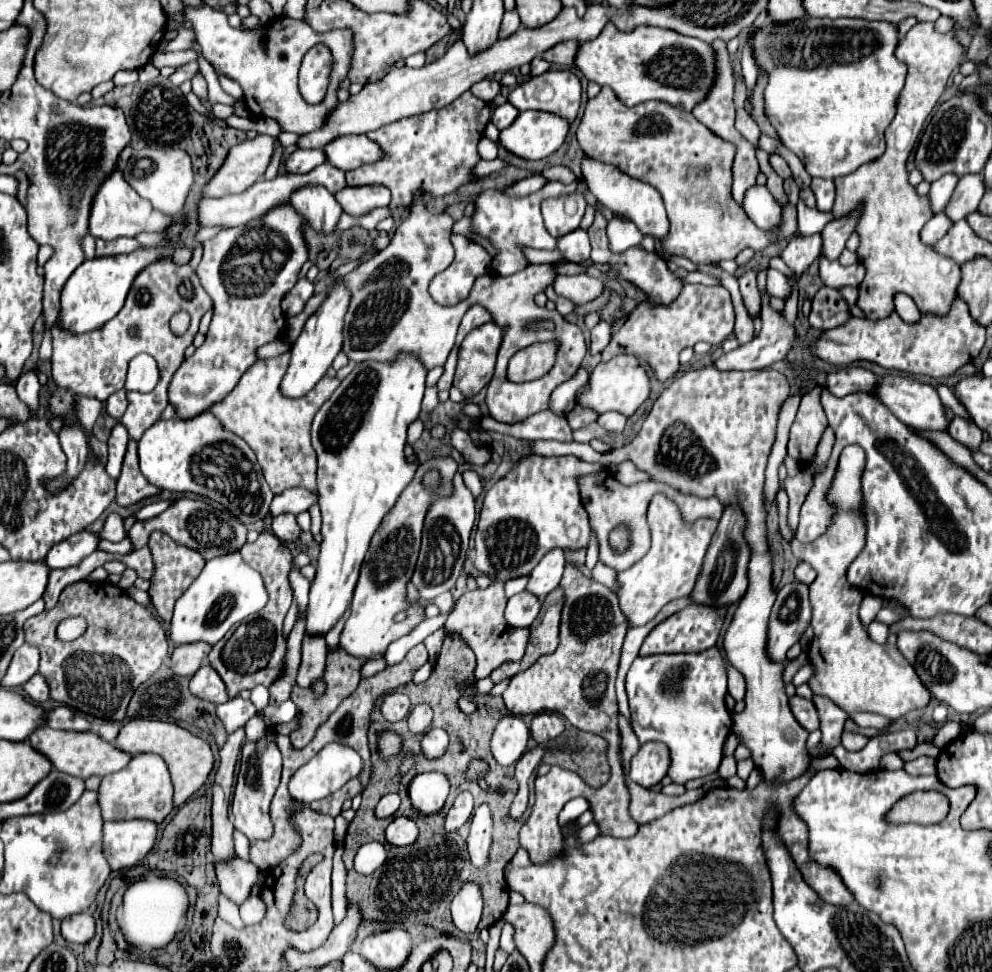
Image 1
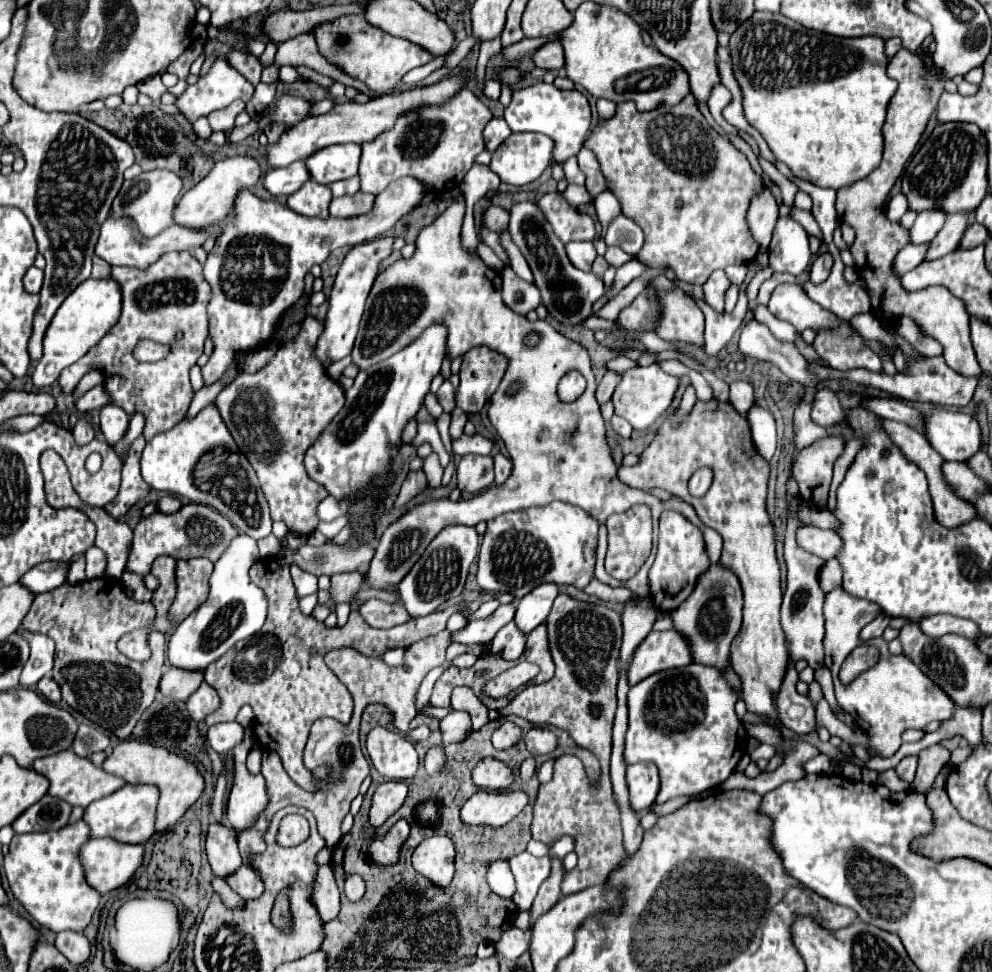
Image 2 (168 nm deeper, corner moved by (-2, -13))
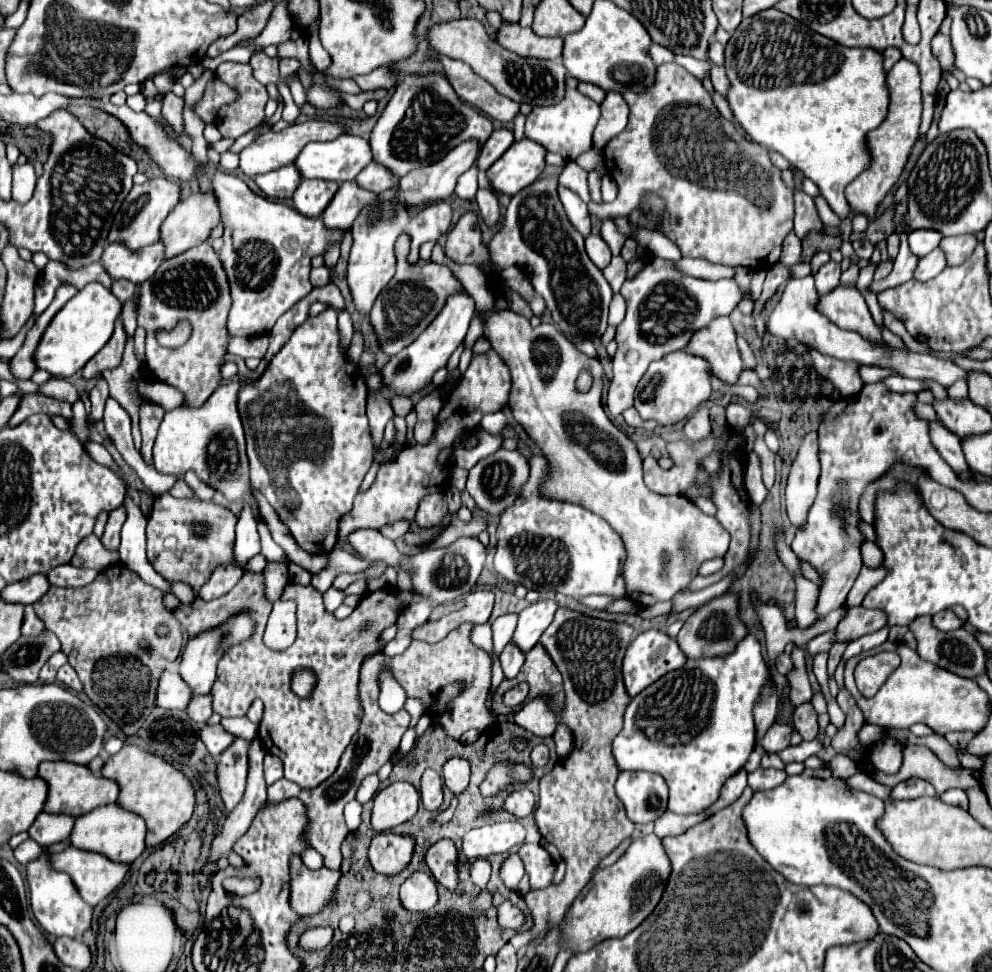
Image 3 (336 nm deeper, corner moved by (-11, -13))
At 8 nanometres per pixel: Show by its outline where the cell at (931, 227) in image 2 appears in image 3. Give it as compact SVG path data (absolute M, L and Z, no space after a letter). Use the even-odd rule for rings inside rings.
M911 231L909 233L909 249L915 257L925 257L931 253L941 241L939 231Z

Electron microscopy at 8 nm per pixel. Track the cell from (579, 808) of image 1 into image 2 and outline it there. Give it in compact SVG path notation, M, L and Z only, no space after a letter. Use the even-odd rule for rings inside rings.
M562 835L562 837L550 847L550 855L556 855L556 857L564 857L564 855L568 855L570 851L574 851L574 837L570 837L570 835Z

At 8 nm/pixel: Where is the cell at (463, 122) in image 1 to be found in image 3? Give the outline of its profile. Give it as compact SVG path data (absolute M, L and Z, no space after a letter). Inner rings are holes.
M411 75L395 87L387 107L377 119L371 133L371 151L375 161L403 177L415 167L439 161L443 155L447 155L447 151L471 137L485 143L491 131L491 119L469 103L461 101L443 75Z

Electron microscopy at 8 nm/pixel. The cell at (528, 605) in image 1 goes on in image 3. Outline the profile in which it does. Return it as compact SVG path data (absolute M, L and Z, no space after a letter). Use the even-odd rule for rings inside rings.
M509 643L503 649L501 657L499 657L499 663L501 663L505 679L515 679L519 669L521 669L521 665L523 665L523 661L525 661L525 655L521 651L517 651L517 647L513 643Z

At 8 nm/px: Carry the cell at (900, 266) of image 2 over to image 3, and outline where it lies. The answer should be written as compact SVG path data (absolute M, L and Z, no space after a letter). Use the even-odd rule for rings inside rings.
M903 220L901 225L897 228L897 231L901 233L899 255L895 259L895 265L893 265L893 271L881 279L881 281L871 281L869 285L869 291L873 293L881 293L889 287L897 287L905 281L909 281L913 277L913 271L915 271L915 263L919 259L915 259L915 255L911 255L911 251L907 251L907 235L905 234L905 229L907 222Z

